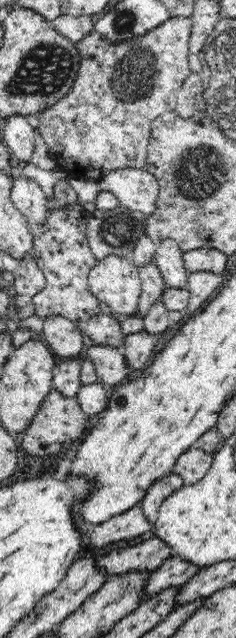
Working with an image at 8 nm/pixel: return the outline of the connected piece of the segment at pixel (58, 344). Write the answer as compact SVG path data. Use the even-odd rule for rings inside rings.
M62 316L44 319L43 334L51 352L65 359L80 357L84 346L83 326Z

